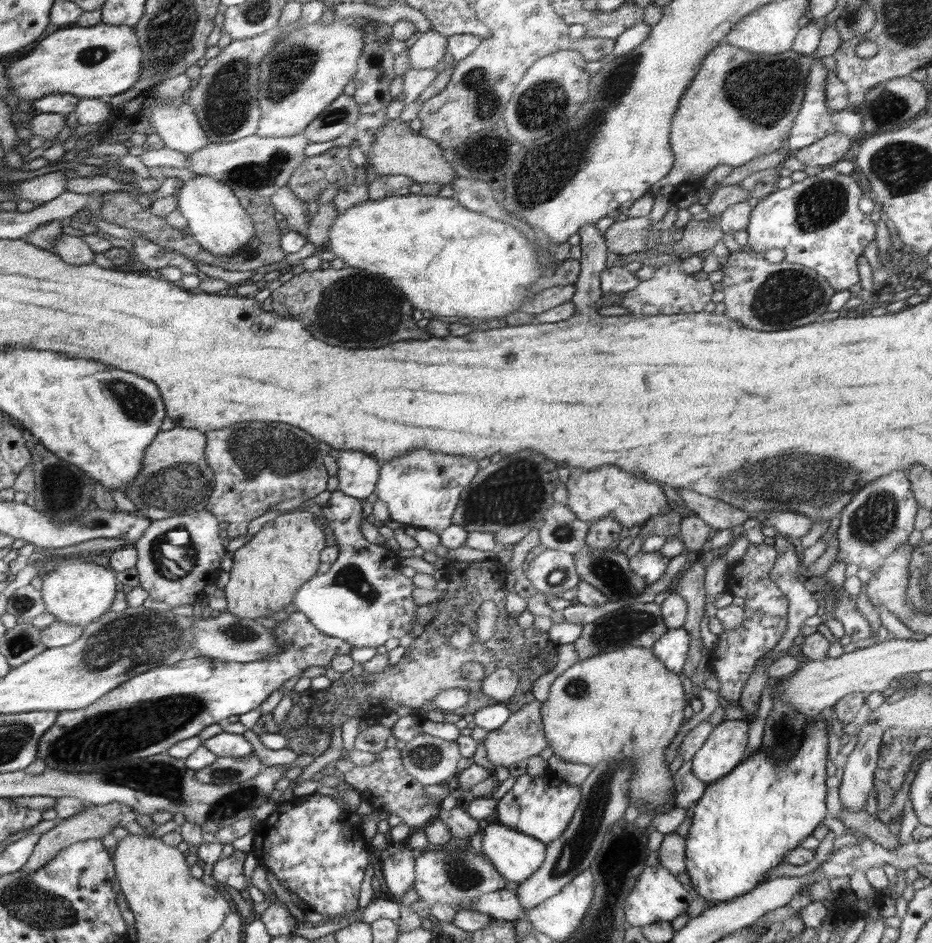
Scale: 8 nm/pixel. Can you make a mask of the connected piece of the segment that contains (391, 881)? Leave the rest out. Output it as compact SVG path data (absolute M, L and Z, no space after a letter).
M412 848L396 851L381 864L386 886L397 902L414 884L416 855Z

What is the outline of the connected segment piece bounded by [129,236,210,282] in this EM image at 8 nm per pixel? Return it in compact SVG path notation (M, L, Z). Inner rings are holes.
M131 237L129 240L133 244L133 254L136 258L151 270L161 269L164 266L176 266L180 268L184 275L196 274L201 282L208 280L210 277L203 274L200 269L196 268L194 262L186 256L182 256L182 253L174 252L174 250L166 250L162 246L158 246L155 242L152 242L150 238L144 237Z

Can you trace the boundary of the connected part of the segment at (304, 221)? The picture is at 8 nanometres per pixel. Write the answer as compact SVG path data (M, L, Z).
M287 185L278 188L269 197L270 206L286 217L288 230L296 231L304 236L308 235L308 224L311 219L305 218L307 206L290 191Z

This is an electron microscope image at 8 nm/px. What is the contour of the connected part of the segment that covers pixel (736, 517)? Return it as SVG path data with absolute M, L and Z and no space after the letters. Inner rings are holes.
M678 488L680 498L684 500L686 508L695 512L714 531L736 528L740 530L741 525L750 516L743 509L736 508L721 500L702 495L692 489Z

